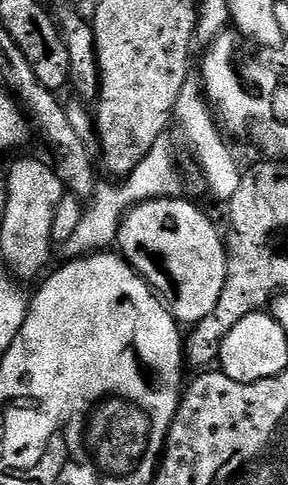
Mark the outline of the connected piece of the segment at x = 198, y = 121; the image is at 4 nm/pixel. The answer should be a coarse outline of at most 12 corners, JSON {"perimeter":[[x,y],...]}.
{"perimeter":[[190,73],[174,119],[196,150],[209,193],[234,197],[242,167]]}

